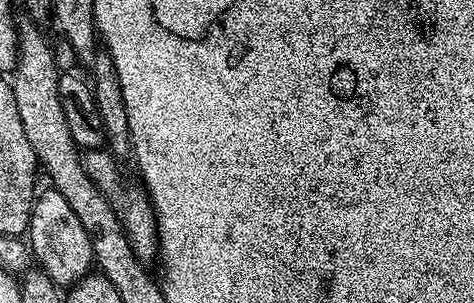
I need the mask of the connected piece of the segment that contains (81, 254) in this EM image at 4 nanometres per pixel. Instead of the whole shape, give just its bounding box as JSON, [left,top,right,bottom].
[28,187,94,287]

